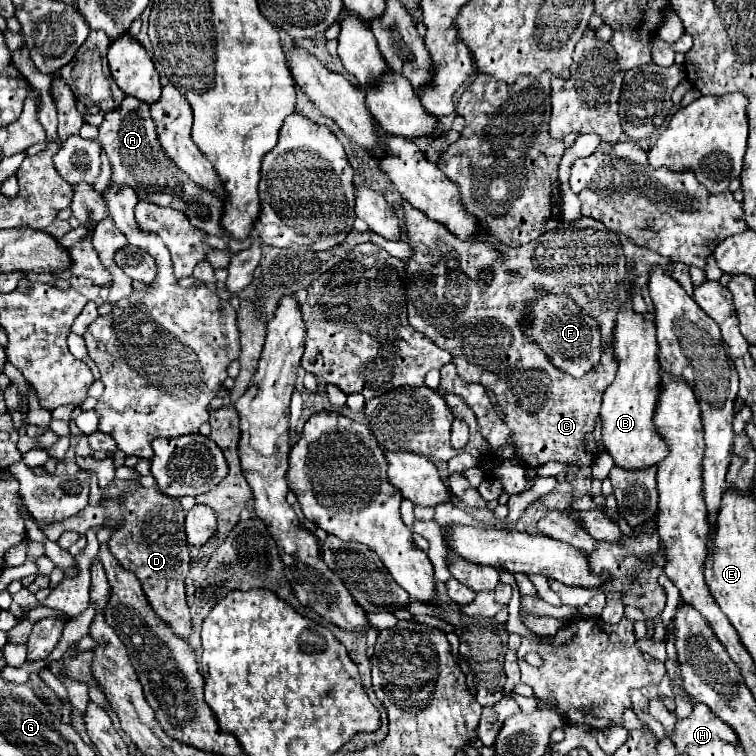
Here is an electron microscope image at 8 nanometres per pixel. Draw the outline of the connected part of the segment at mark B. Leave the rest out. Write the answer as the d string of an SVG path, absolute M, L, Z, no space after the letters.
M628 284L630 300L626 308L618 312L614 328L614 358L618 360L616 380L606 388L602 396L602 440L606 450L612 454L616 466L620 468L646 468L658 464L668 454L668 448L656 430L654 412L658 408L658 396L662 392L660 362L658 362L658 342L656 324L646 320L644 314L634 312L632 306L634 284Z

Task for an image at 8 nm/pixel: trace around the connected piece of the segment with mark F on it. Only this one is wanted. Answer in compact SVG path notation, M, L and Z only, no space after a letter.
M536 288L538 298L534 298L534 304L530 304L530 328L526 328L526 336L534 340L546 356L550 356L550 362L556 368L562 368L562 372L572 374L574 378L582 378L594 364L598 364L598 358L602 358L602 336L598 332L598 322L592 316L584 316L578 308L578 304L570 296L550 294L544 288Z

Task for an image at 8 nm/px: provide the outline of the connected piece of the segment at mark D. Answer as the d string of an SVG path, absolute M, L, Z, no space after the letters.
M136 488L134 492L124 492L126 498L110 498L106 500L106 504L102 506L86 506L82 512L78 512L72 518L60 520L58 524L50 524L50 528L40 528L48 540L56 542L60 538L62 532L66 530L74 530L78 534L86 534L88 528L92 526L100 526L104 522L108 522L110 528L114 528L114 534L110 538L110 552L116 556L116 560L130 572L136 574L136 578L140 580L146 598L150 600L150 606L154 608L154 612L158 612L158 616L162 616L162 620L166 620L166 624L170 624L172 632L176 636L182 636L184 640L188 640L186 636L190 634L192 628L192 618L190 618L190 610L186 606L186 592L184 592L184 578L188 576L190 570L190 556L188 556L188 540L186 540L186 532L184 532L184 518L186 512L182 510L180 502L166 494L162 494L156 488Z

